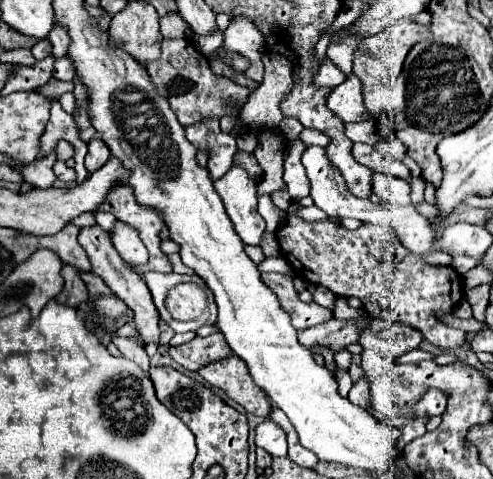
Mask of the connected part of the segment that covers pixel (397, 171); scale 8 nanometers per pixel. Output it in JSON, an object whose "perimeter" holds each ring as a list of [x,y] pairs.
{"perimeter":[[[354,144],[352,156],[354,156],[356,162],[360,162],[362,166],[366,166],[366,168],[370,168],[370,170],[374,170],[374,172],[394,174],[394,176],[404,178],[404,180],[410,178],[410,170],[408,170],[402,162],[394,160],[394,158],[388,156],[388,154],[382,154],[382,152],[378,152],[378,150],[370,148],[368,144]]]}

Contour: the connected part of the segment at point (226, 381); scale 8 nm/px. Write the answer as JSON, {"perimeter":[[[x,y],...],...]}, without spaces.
{"perimeter":[[[226,358],[226,362],[216,362],[210,366],[204,366],[198,372],[210,386],[222,388],[228,398],[236,400],[240,406],[244,406],[248,412],[266,418],[272,410],[272,404],[262,388],[258,388],[248,372],[246,362],[242,358]]]}

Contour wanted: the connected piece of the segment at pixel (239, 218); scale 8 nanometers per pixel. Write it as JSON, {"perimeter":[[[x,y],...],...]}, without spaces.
{"perimeter":[[[232,166],[228,174],[214,182],[214,188],[220,194],[240,240],[250,246],[260,246],[266,222],[256,210],[256,184],[248,178],[246,170]]]}

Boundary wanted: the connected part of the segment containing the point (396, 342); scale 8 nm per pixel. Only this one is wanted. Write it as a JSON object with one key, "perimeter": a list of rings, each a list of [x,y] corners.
{"perimeter":[[[392,324],[390,328],[372,334],[366,332],[358,338],[358,344],[364,350],[376,350],[384,358],[392,362],[392,356],[402,356],[414,348],[418,348],[418,330],[410,330],[410,326]]]}

